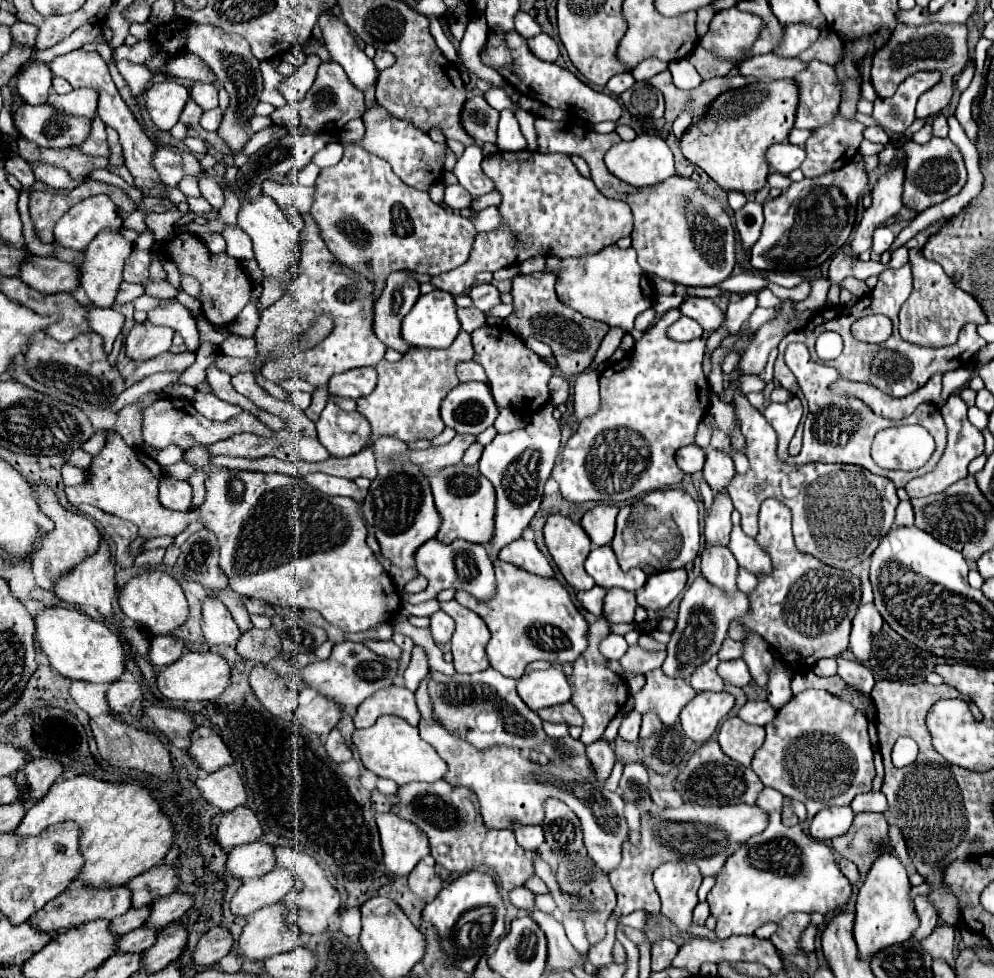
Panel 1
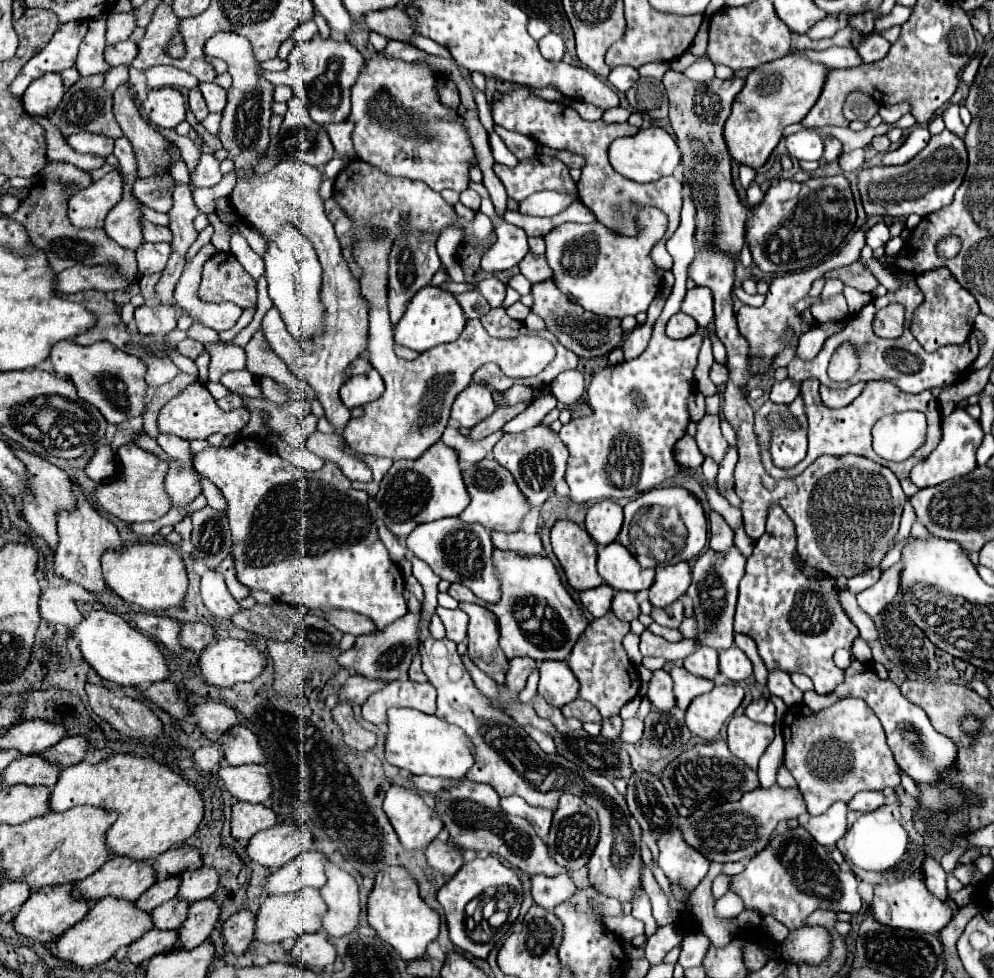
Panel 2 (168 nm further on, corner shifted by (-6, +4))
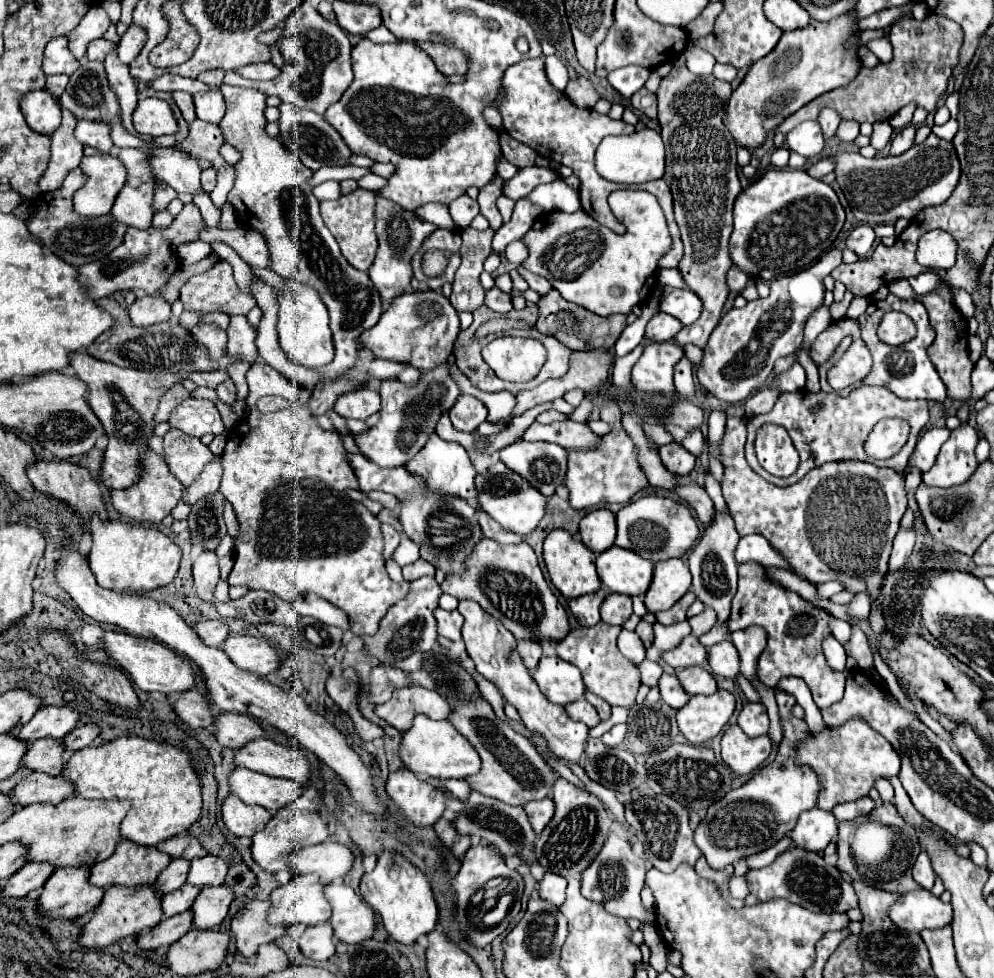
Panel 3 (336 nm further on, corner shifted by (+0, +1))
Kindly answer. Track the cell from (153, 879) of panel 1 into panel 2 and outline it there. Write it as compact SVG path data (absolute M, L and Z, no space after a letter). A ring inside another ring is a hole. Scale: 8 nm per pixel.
M188 844L166 850L164 854L160 854L154 860L154 870L158 874L158 880L178 876L184 870L196 870L198 866L202 866L202 858L200 858L198 850L188 846Z

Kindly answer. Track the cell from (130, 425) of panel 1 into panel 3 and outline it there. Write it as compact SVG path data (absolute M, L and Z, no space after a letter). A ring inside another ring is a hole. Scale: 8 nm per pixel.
M180 383L172 385L172 389L168 389L168 393L164 393L164 397L162 397L160 403L158 403L158 411L156 411L156 415L154 415L154 423L168 421L170 411L172 411L176 405L180 405L180 401L184 401L184 399L188 399L188 397L190 397L190 391L188 391L188 389L184 389Z

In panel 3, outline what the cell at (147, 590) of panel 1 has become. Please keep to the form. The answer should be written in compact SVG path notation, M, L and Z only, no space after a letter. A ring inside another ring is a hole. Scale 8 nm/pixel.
M92 517L92 551L88 557L90 569L98 581L98 585L112 591L126 593L148 593L172 583L180 567L180 549L178 545L162 535L158 529L130 525L122 521L102 523L98 517Z

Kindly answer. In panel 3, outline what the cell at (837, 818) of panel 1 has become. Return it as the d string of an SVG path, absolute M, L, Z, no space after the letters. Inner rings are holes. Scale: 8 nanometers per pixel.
M814 807L800 815L790 837L796 847L818 853L838 837L838 821L830 811L820 811Z

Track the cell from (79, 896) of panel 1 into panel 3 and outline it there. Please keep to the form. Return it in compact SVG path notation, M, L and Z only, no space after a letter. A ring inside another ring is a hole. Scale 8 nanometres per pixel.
M120 841L114 855L90 869L90 883L106 889L110 885L152 885L166 869L170 857L156 847L140 847L132 841Z

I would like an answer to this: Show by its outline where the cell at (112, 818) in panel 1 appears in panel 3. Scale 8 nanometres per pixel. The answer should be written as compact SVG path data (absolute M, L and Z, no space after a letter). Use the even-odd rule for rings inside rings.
M120 737L102 747L86 747L70 755L68 763L64 765L62 777L76 785L74 795L84 799L102 799L102 801L122 801L128 799L132 803L130 811L126 813L120 825L120 837L132 841L142 847L156 847L158 843L176 837L192 827L200 817L202 809L202 795L200 795L200 781L190 765L186 751L178 747L170 747L164 743L148 741L142 737Z

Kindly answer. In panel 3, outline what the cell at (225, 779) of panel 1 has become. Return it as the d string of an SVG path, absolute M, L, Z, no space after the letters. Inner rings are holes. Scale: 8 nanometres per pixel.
M236 767L228 775L228 783L232 795L240 797L244 803L266 807L268 811L288 805L302 793L300 785L290 779L270 777L244 767Z

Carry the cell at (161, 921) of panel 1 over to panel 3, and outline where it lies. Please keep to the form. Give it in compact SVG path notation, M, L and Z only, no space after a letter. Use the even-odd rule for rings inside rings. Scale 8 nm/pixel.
M214 855L192 859L190 861L190 871L188 871L186 883L196 885L196 887L224 885L226 871L228 871L228 865L222 859L214 857Z

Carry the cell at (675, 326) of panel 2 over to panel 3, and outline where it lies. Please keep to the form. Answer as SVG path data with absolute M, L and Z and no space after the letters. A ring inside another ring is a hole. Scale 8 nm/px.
M656 313L650 323L646 325L646 337L650 341L670 341L676 337L676 333L682 329L680 321L676 321L672 315L666 315L666 313Z

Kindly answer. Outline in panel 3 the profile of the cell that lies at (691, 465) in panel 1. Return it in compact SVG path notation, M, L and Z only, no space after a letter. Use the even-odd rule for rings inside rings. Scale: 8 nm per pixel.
M680 443L662 445L658 449L658 453L660 453L662 463L666 465L666 469L672 471L672 473L676 473L676 475L688 475L694 469L696 457L690 451L686 451Z

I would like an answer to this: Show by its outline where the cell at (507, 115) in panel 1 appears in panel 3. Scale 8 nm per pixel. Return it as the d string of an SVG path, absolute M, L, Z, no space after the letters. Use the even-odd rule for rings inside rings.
M548 55L544 57L544 67L546 67L546 77L552 83L552 87L558 91L564 91L568 83L568 71L564 63L556 55Z

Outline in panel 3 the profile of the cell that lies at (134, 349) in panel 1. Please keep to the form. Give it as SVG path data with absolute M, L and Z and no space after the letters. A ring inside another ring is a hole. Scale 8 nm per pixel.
M142 295L130 307L130 319L136 327L150 327L170 319L170 305L156 295Z

